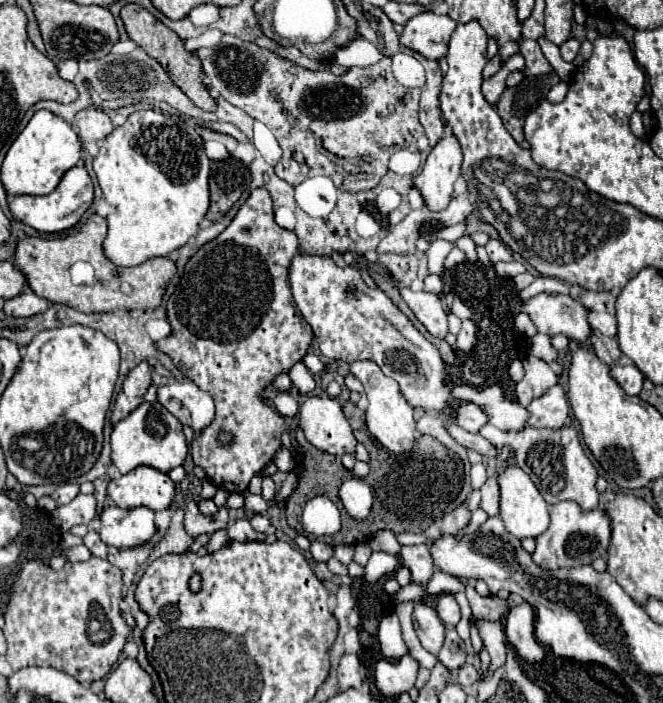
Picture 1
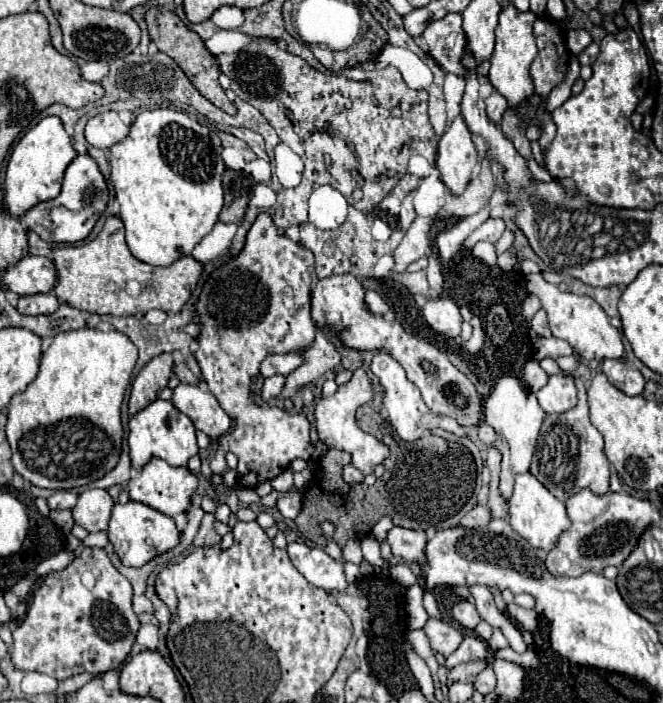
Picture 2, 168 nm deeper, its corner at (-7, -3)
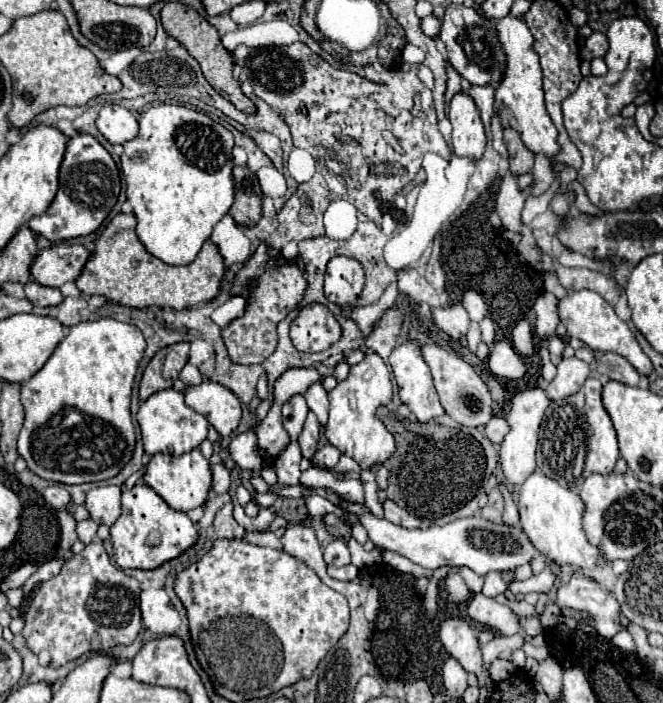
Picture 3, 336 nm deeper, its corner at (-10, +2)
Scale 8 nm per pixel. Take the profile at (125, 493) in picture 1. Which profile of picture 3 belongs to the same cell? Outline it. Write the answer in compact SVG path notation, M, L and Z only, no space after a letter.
M192 449L180 457L172 457L166 453L158 453L150 459L144 471L144 483L152 487L172 509L176 511L188 511L194 507L204 505L206 495L212 487L212 475L210 475L210 465L202 457L198 449Z

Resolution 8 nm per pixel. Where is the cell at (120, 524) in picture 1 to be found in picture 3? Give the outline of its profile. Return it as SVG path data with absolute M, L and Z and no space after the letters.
M136 483L122 493L122 515L110 527L110 539L114 559L122 569L154 569L192 547L198 539L198 531L186 513L170 509L154 489Z

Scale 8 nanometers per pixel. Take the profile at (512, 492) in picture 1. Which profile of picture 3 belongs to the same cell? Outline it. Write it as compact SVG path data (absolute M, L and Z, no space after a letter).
M532 473L522 483L518 497L520 497L518 507L520 507L522 529L530 537L532 545L540 553L544 553L550 561L578 565L584 571L590 571L594 567L604 565L602 555L598 553L596 547L592 547L588 543L588 539L584 535L584 529L582 529L584 503L576 493L572 493L570 489L560 487L554 479L546 477L544 473Z

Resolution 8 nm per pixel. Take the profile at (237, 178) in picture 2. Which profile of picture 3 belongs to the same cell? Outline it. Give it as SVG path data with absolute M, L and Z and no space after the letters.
M234 167L234 205L230 215L242 227L254 227L262 213L262 189L258 177L248 167Z

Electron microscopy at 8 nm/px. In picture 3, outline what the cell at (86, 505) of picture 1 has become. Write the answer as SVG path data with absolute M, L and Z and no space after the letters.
M100 485L86 493L86 509L94 523L112 525L120 517L120 487Z

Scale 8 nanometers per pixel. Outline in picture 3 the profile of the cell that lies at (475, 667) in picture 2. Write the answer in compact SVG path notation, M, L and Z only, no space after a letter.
M516 633L516 635L512 635L512 637L502 637L502 635L498 635L498 637L492 639L490 643L482 645L480 651L482 651L482 663L484 663L484 667L490 669L490 663L492 663L494 659L498 659L498 657L500 657L500 659L510 657L510 653L512 653L514 649L522 647L522 643L524 643L524 637L522 637L520 633Z

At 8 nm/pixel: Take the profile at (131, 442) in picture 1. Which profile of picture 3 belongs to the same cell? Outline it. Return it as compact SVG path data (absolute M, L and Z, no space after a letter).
M164 389L144 403L140 403L140 409L136 413L136 421L140 425L142 433L142 443L144 443L144 453L156 455L156 453L168 453L168 455L184 455L186 451L196 449L204 439L208 431L208 421L190 409L184 403L184 395L174 391L174 389Z

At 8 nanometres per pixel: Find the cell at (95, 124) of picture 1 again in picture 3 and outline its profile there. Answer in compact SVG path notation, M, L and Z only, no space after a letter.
M104 105L96 119L96 127L110 143L126 143L138 135L136 117L120 105Z

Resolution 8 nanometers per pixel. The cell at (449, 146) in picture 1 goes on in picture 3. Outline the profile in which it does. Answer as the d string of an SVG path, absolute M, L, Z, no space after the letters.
M458 93L450 101L448 119L452 123L452 153L456 157L480 159L486 147L486 135L472 97Z

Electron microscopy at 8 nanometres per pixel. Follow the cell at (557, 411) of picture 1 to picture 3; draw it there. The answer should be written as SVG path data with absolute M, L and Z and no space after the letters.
M576 357L562 359L558 363L556 377L546 387L548 399L550 401L558 401L558 399L566 399L566 397L578 393L580 387L582 387L582 383L586 381L588 373L590 373L588 363L584 363L584 361L576 359Z

